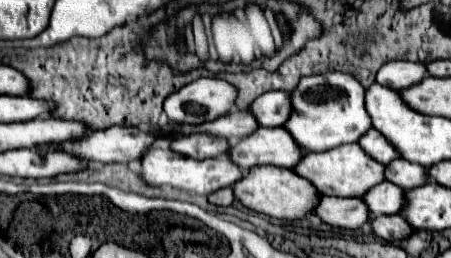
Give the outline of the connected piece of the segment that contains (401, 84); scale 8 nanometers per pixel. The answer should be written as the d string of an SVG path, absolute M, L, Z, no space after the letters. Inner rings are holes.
M390 61L380 67L376 81L380 85L392 87L396 91L408 89L420 83L428 75L424 63L410 63L410 61Z

